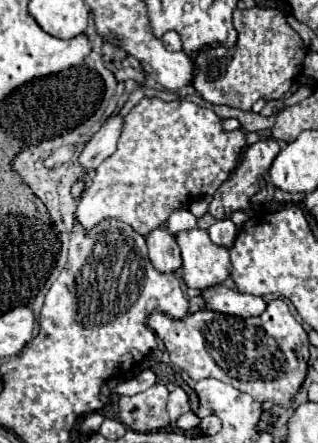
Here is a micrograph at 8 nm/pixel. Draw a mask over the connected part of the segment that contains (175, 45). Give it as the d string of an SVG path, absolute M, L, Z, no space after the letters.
M176 31L164 33L162 41L164 41L164 45L166 45L168 51L182 51L182 41L180 41L180 35Z

